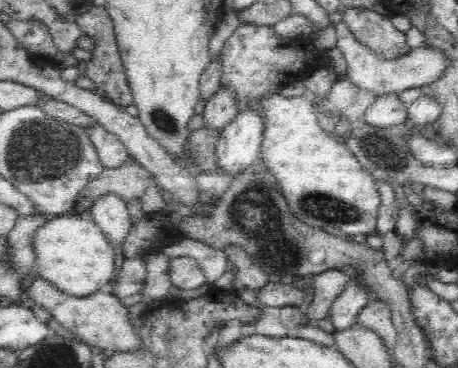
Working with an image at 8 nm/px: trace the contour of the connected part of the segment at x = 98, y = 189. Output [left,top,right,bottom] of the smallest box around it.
[69,155,162,215]

